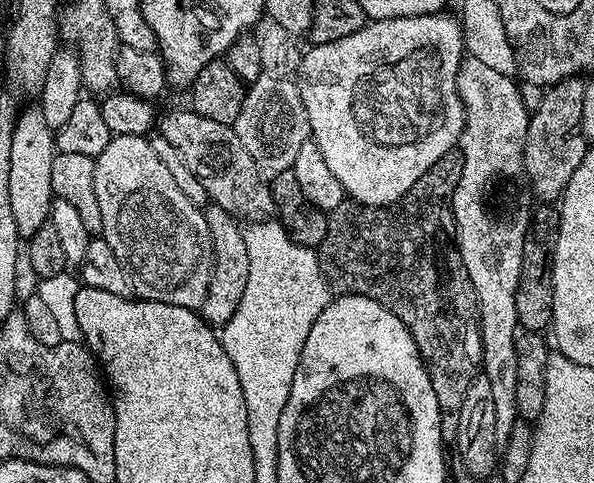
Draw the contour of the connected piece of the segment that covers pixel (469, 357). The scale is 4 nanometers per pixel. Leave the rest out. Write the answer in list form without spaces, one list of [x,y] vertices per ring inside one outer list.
[[[455,147],[451,151],[447,151],[447,155],[443,155],[443,159],[439,159],[439,163],[435,163],[435,167],[428,169],[395,203],[390,205],[361,205],[358,201],[346,199],[343,203],[339,203],[339,207],[335,207],[333,212],[329,214],[327,235],[323,235],[323,243],[319,246],[321,270],[326,281],[329,282],[330,290],[336,291],[341,295],[354,293],[360,297],[375,299],[380,305],[391,310],[404,323],[407,331],[411,331],[411,335],[415,339],[415,347],[429,372],[431,387],[435,387],[435,399],[439,399],[439,407],[442,412],[441,440],[445,443],[456,442],[457,416],[463,407],[463,395],[467,395],[467,387],[471,387],[473,380],[482,372],[481,322],[477,311],[477,296],[475,295],[475,287],[467,275],[467,267],[463,263],[461,253],[457,250],[457,224],[453,218],[453,210],[451,208],[451,198],[455,187],[459,183],[459,175],[463,175],[463,155],[460,148]]]

